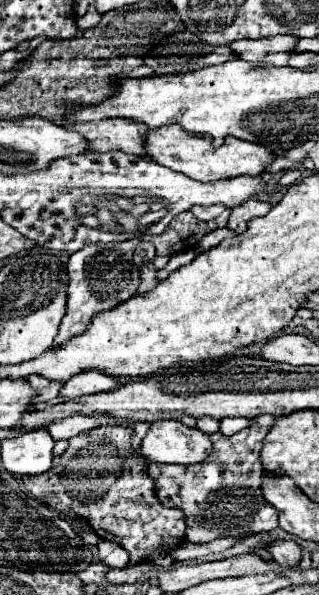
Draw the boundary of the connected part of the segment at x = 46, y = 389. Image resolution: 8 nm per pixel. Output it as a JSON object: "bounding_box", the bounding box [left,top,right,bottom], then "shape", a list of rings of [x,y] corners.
{"bounding_box":[26,376,62,408],"shape":[[[30,376],[30,378],[26,378],[26,382],[36,390],[36,394],[34,394],[34,398],[30,400],[30,406],[28,408],[32,408],[34,404],[38,404],[38,402],[48,402],[50,398],[54,398],[54,396],[58,396],[58,390],[60,390],[60,386],[62,386],[62,382],[52,382],[52,380],[46,380],[46,378],[42,378],[42,376]]]}

